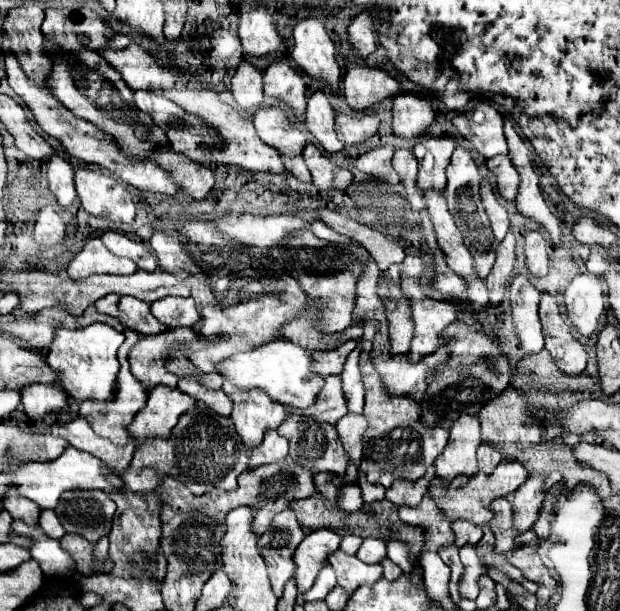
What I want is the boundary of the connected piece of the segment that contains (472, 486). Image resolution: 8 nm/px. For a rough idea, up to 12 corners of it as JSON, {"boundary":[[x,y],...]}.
{"boundary":[[502,461],[492,475],[436,477],[430,495],[450,521],[486,525],[490,503],[528,479],[524,465]]}

